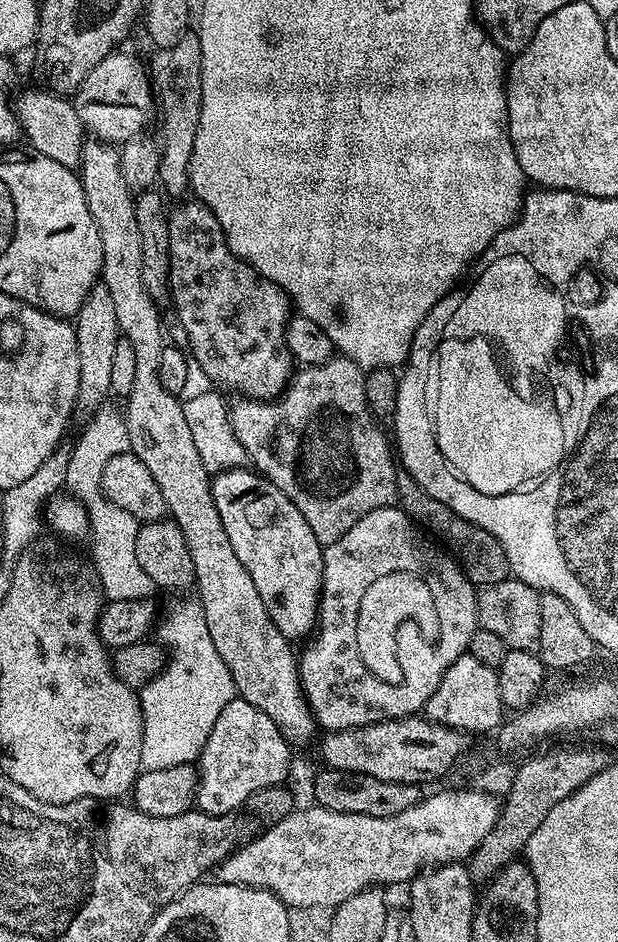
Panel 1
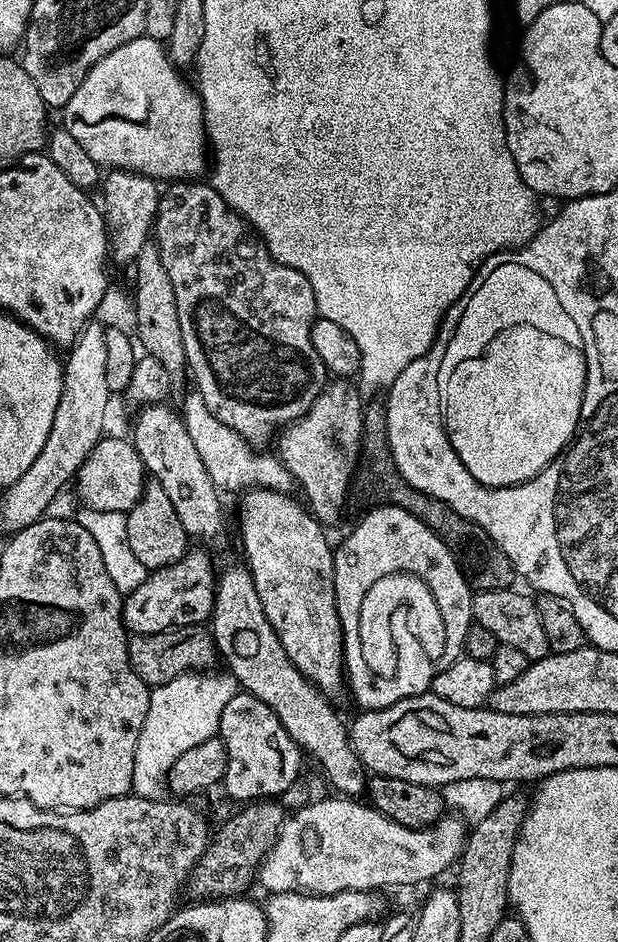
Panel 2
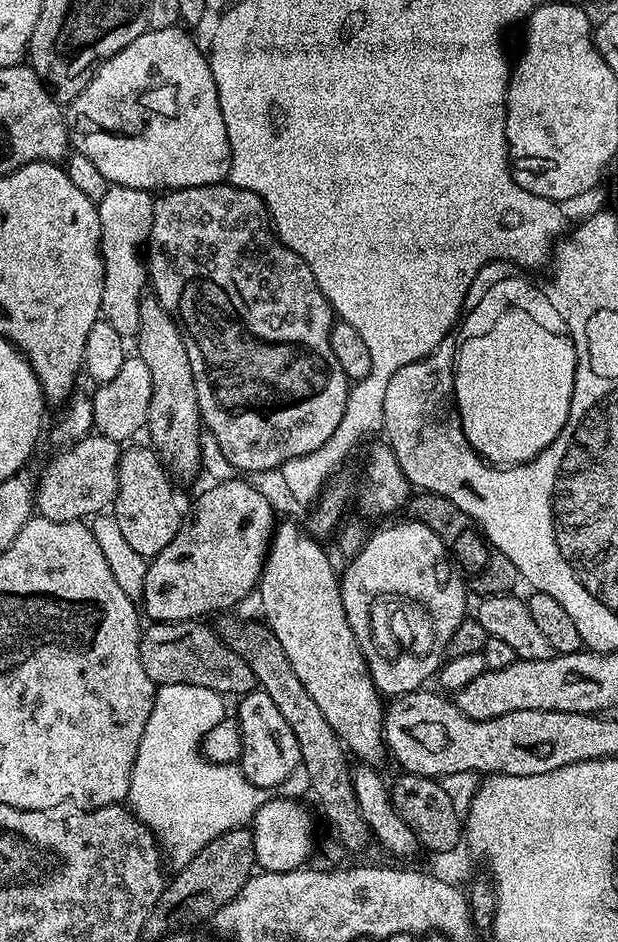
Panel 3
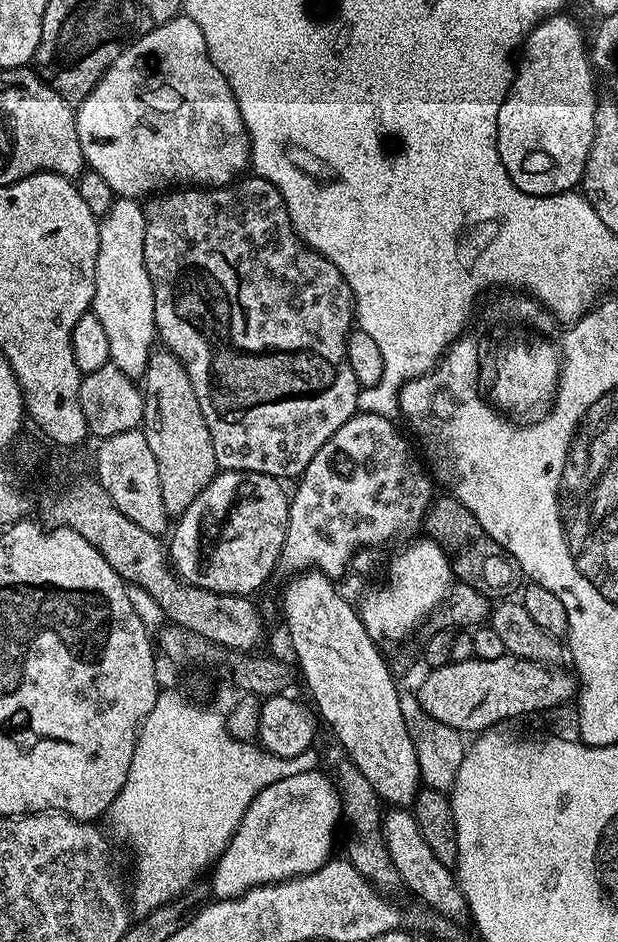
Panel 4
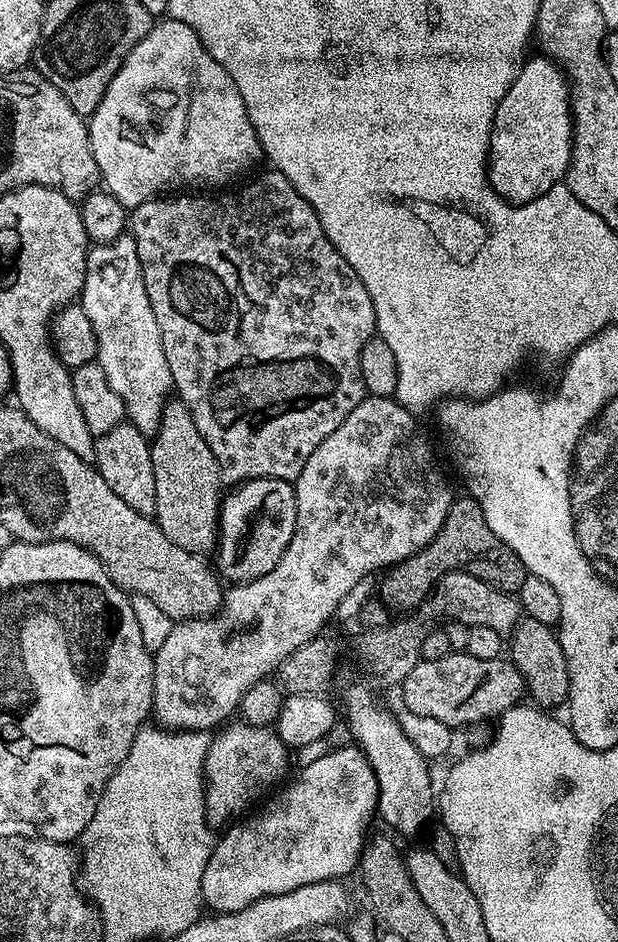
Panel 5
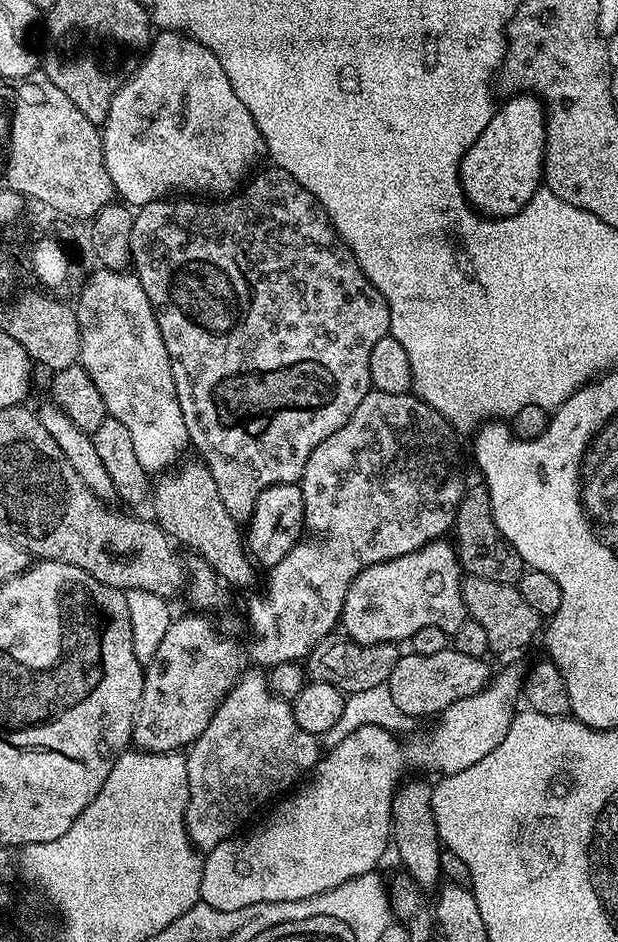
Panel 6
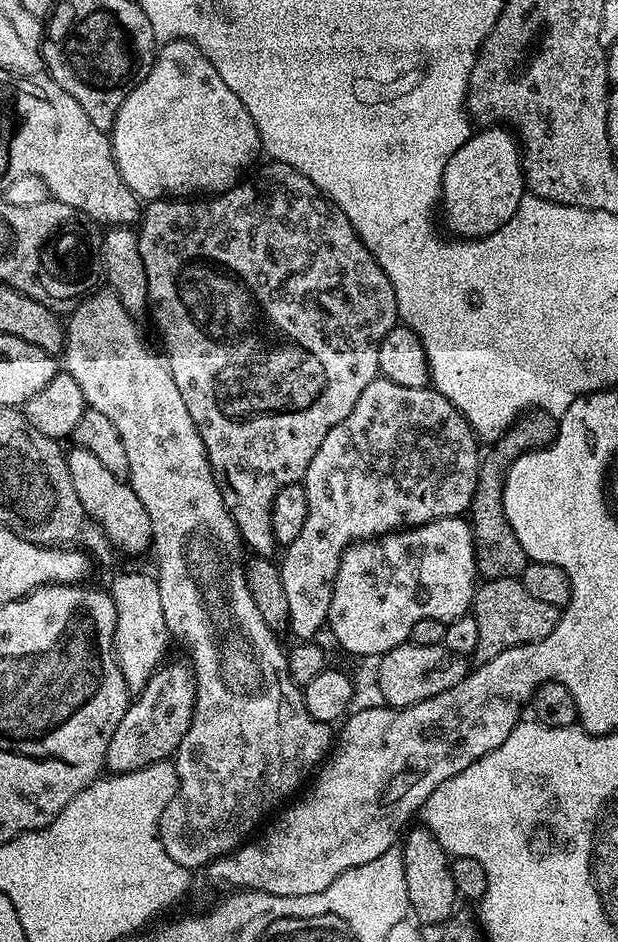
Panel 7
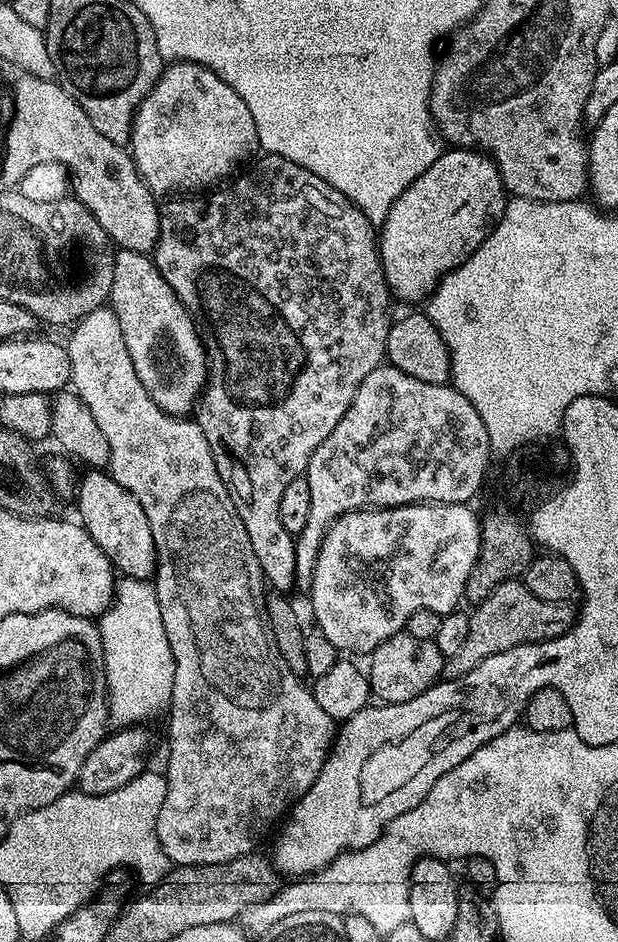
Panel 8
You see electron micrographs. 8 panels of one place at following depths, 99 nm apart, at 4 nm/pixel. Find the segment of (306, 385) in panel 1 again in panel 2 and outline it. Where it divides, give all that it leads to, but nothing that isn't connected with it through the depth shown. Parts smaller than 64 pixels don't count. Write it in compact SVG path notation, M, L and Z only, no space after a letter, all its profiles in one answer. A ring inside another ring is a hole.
M344 378L333 379L325 384L318 398L314 398L310 410L306 410L304 416L298 417L293 424L280 429L278 439L275 441L275 444L277 443L275 451L279 460L292 475L299 490L301 488L304 491L303 499L312 515L325 526L331 526L343 514L344 503L348 500L348 487L352 484L352 475L356 472L356 464L358 468L362 460L360 439L364 433L365 401L360 400L359 395L361 396L361 393L355 383Z

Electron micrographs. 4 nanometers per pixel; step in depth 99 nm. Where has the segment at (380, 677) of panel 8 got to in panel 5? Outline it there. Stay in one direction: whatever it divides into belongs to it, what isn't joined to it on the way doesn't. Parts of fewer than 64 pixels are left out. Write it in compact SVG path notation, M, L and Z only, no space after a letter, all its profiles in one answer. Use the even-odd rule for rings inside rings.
M451 651L446 658L417 659L409 667L400 688L410 710L423 717L436 718L451 730L491 716L503 717L506 710L515 708L526 696L522 674L511 659L470 658L466 651Z

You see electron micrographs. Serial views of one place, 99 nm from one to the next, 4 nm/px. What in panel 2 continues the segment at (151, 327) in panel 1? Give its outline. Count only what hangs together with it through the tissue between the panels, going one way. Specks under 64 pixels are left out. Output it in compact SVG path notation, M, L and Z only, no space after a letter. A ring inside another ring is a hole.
M167 403L150 404L139 409L136 425L132 428L130 439L138 450L145 469L151 479L156 480L166 490L170 502L174 502L174 514L182 522L182 530L190 538L216 540L224 532L224 508L220 505L221 493L202 466L201 456L189 437L183 424L181 413ZM243 563L228 564L219 569L216 577L216 597L210 617L210 631L212 640L216 643L217 653L228 665L227 671L236 679L237 685L254 698L266 702L274 714L278 714L278 722L294 738L305 753L308 752L320 763L324 776L333 784L337 793L348 798L360 798L366 792L366 769L358 754L352 748L352 740L348 737L346 724L340 721L338 713L332 709L333 701L325 696L320 689L302 675L290 662L286 650L282 650L282 642L278 642L278 634L274 634L274 626L266 618L266 610L262 610L262 598L258 598L258 590L254 586L254 578Z

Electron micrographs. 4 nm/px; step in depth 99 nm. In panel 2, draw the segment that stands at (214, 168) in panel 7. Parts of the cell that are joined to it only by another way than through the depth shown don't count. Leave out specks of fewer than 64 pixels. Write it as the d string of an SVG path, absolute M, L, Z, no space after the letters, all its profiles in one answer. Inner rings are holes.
M139 36L106 54L82 78L82 86L74 90L74 98L62 109L62 127L77 140L104 168L141 173L152 179L182 182L195 179L210 160L210 145L204 130L204 107L195 87L187 88L180 81L181 69L173 64L167 47L149 36Z

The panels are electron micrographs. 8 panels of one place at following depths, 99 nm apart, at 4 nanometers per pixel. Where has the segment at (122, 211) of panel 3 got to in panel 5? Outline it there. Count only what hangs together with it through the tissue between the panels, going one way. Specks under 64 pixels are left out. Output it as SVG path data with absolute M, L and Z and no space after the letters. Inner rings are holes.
M125 234L105 244L89 247L84 289L80 291L78 303L82 310L86 310L86 318L90 318L94 326L95 363L102 366L102 374L106 374L106 382L110 382L110 390L122 398L127 419L136 429L149 438L155 436L160 428L162 410L173 391L172 375L166 354L162 350L162 334L158 330L158 322L146 294L146 282L142 278L142 266L138 262L138 246L132 235Z

